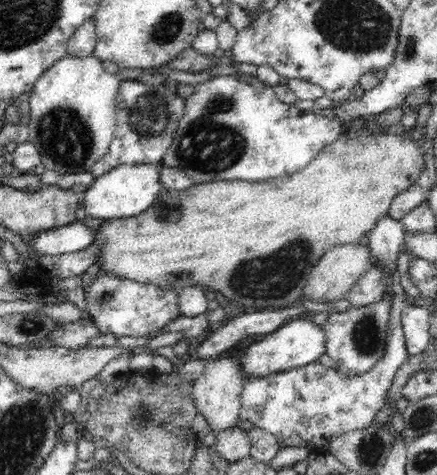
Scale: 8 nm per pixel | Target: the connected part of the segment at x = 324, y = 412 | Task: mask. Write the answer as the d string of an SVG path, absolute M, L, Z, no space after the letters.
M394 295L393 306L390 311L390 322L388 322L387 338L385 340L386 345L384 350L386 352L384 352L384 356L380 358L380 362L378 362L378 364L376 364L376 366L374 366L372 370L368 370L368 372L364 372L364 374L360 373L355 378L349 378L346 375L341 374L341 372L338 372L337 370L334 370L332 368L326 368L324 364L316 361L314 364L306 364L304 367L289 369L285 372L270 373L269 376L246 379L243 382L243 389L241 395L239 396L241 402L239 418L241 420L249 420L250 422L252 422L253 427L272 434L277 439L279 446L282 448L294 448L296 446L302 446L303 448L310 450L310 452L325 452L327 447L329 446L329 443L335 437L344 435L345 433L350 433L351 431L363 430L364 428L369 428L370 426L373 426L373 424L376 424L375 418L376 414L378 414L378 410L382 410L384 406L393 406L392 404L388 404L388 397L386 397L386 392L388 392L388 388L392 386L392 381L394 381L394 378L396 377L400 366L402 366L402 364L406 362L409 356L405 344L402 318L403 309L408 305L406 302L407 297L408 296L406 295Z

